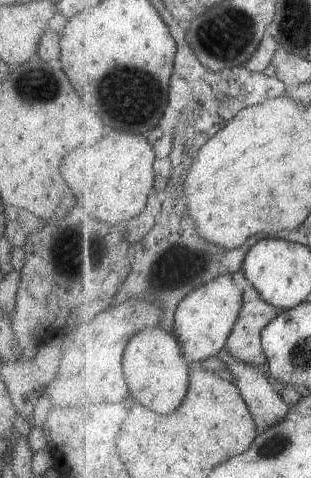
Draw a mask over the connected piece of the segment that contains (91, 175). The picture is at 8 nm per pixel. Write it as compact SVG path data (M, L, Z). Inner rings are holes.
M111 132L93 148L75 148L59 166L61 178L76 200L74 215L102 223L124 226L139 216L149 203L155 184L155 150L141 134Z

